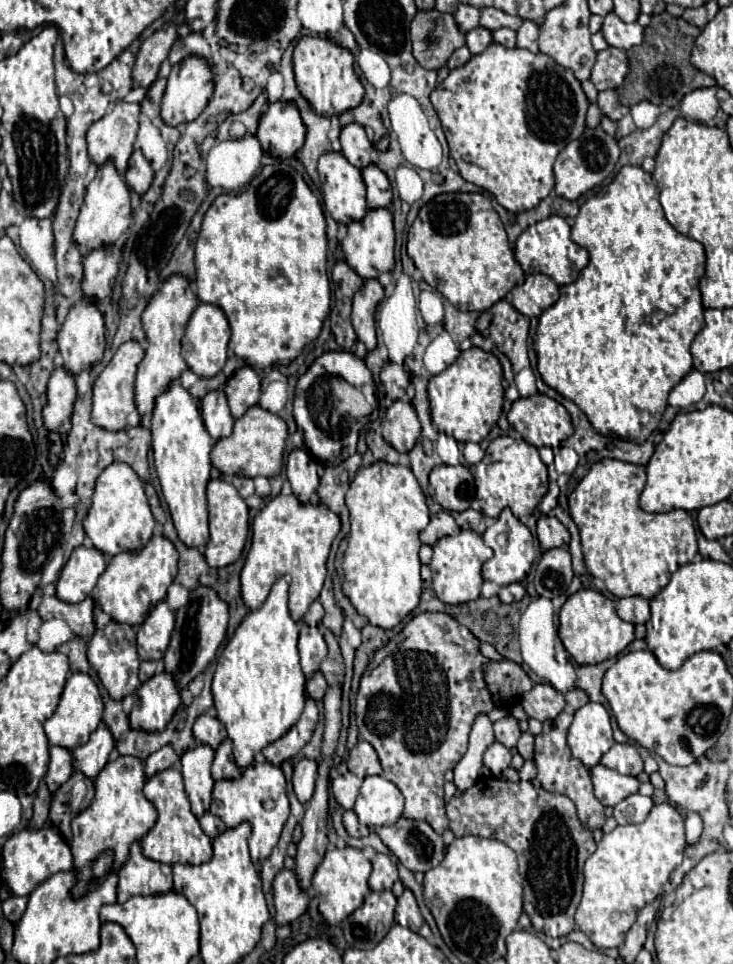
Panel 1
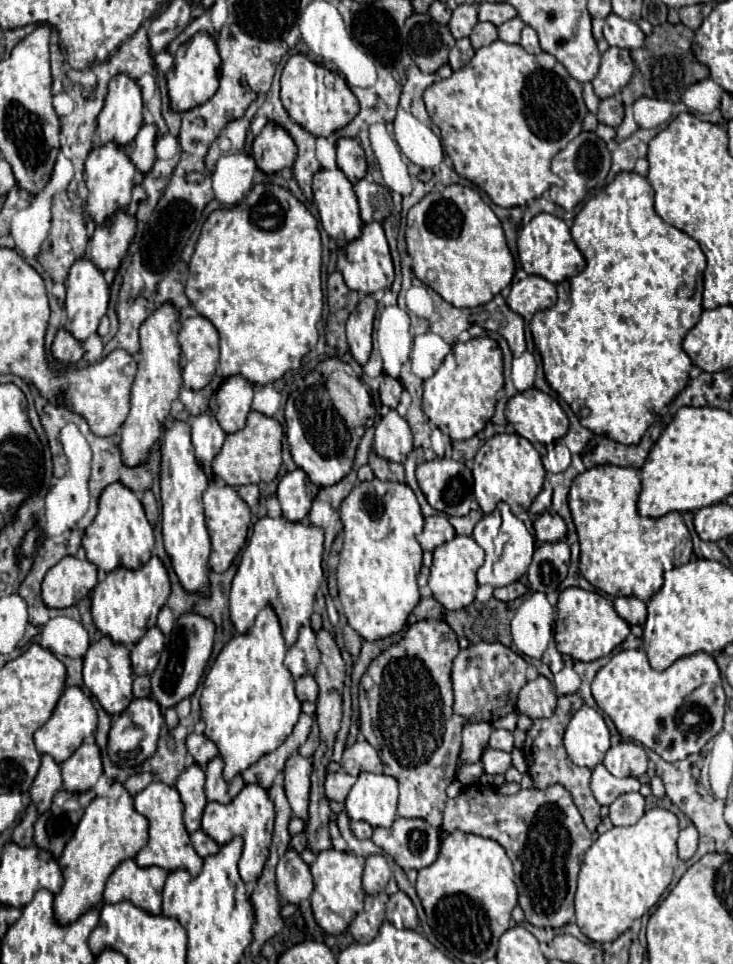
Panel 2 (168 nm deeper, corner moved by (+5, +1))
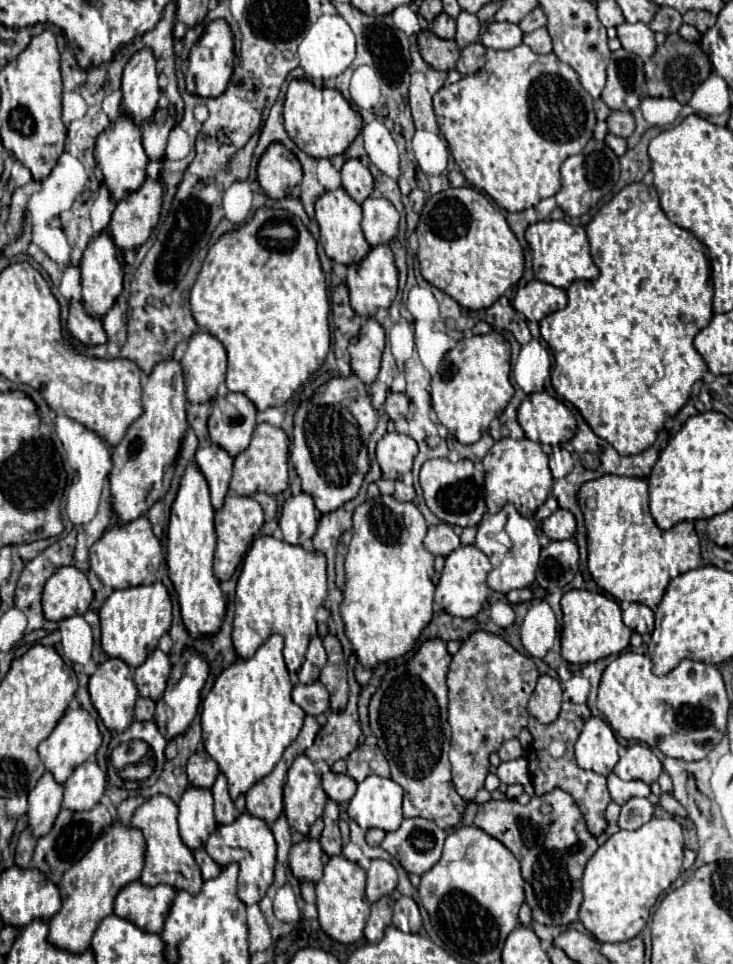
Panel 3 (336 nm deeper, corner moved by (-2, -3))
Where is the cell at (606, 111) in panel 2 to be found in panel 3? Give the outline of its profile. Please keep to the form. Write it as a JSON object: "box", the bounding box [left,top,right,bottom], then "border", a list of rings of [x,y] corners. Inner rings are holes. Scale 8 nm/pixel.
{"box":[607,112,635,138],"border":[[[611,112],[611,116],[607,118],[607,126],[609,134],[629,138],[635,130],[635,118],[631,112]]]}

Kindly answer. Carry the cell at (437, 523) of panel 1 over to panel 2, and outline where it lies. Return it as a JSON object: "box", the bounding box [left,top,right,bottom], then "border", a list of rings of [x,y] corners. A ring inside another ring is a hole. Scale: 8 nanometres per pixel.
{"box":[418,514,456,550],"border":[[[434,514],[434,516],[428,516],[426,518],[426,524],[424,524],[424,530],[418,538],[422,550],[434,550],[436,546],[452,540],[456,536],[452,524],[448,522],[448,518],[444,514]]]}

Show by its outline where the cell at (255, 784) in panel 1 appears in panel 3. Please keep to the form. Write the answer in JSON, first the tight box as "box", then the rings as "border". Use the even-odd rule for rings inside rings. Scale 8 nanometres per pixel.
{"box":[205,812,277,906],"border":[[[245,812],[233,824],[217,826],[215,832],[211,832],[209,840],[205,842],[205,850],[221,868],[225,868],[231,862],[239,864],[241,880],[239,880],[239,892],[237,894],[245,906],[257,904],[265,896],[267,888],[273,884],[273,866],[275,866],[277,846],[275,846],[271,828],[261,818],[249,816]]]}

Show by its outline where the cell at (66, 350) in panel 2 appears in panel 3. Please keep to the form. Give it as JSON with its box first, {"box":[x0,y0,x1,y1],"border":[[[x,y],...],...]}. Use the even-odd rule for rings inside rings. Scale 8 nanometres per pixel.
{"box":[67,302,107,346],"border":[[[83,302],[71,304],[69,318],[67,318],[67,328],[77,340],[81,340],[87,346],[107,344],[107,334],[105,334],[105,328],[103,328],[103,320],[95,318],[95,316],[89,316],[83,308]]]}

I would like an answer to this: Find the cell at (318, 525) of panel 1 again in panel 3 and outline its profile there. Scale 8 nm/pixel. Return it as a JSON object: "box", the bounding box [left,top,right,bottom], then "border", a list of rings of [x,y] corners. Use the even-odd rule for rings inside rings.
{"box":[233,536,327,676],"border":[[[259,536],[251,544],[243,568],[237,580],[235,594],[235,620],[233,620],[233,646],[239,658],[251,658],[255,650],[271,636],[281,634],[285,640],[285,664],[289,674],[297,676],[307,654],[307,646],[311,638],[317,634],[315,612],[327,598],[327,574],[325,574],[325,558],[317,552],[307,552],[303,546],[291,546],[273,536]]]}

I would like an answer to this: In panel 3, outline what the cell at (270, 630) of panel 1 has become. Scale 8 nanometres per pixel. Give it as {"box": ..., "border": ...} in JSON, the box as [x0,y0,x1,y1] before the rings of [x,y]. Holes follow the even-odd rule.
{"box":[203,634,305,800],"border":[[[273,634],[259,646],[255,656],[237,660],[223,670],[203,700],[203,746],[225,774],[233,800],[265,778],[281,760],[285,748],[297,738],[305,712],[293,704],[291,688],[283,660],[283,638]]]}

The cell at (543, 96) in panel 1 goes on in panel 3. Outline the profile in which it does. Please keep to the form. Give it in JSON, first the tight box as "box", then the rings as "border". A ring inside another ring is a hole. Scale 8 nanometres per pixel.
{"box":[433,44,597,212],"border":[[[519,44],[511,50],[489,48],[485,66],[473,76],[463,76],[459,82],[443,86],[433,96],[433,108],[439,130],[449,144],[449,152],[467,182],[485,190],[499,208],[505,208],[507,212],[521,212],[537,206],[543,198],[555,196],[561,188],[559,168],[563,160],[585,148],[597,122],[593,98],[581,86],[579,74],[569,64],[563,64],[553,52],[543,56],[533,52],[527,44]]]}

